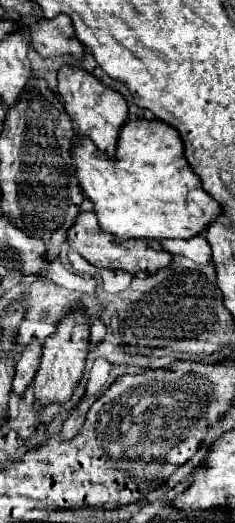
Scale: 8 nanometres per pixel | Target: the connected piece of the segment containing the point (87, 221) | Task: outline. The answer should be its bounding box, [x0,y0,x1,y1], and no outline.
[67,211,171,273]

